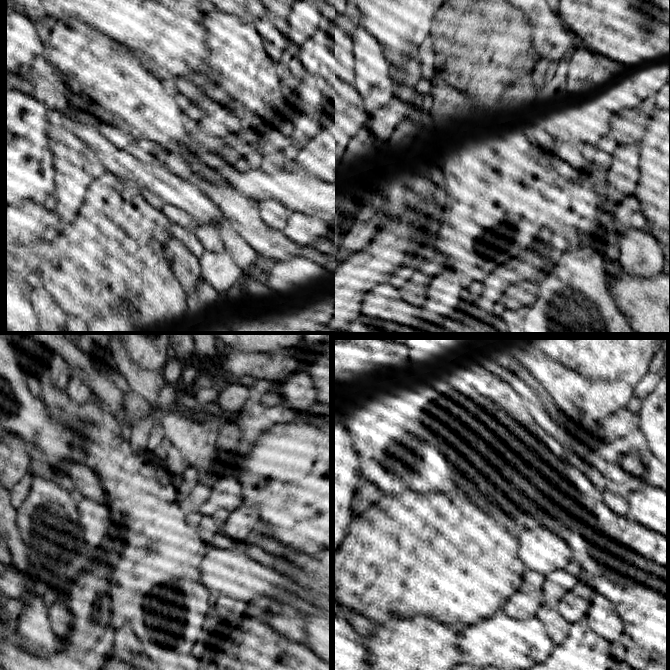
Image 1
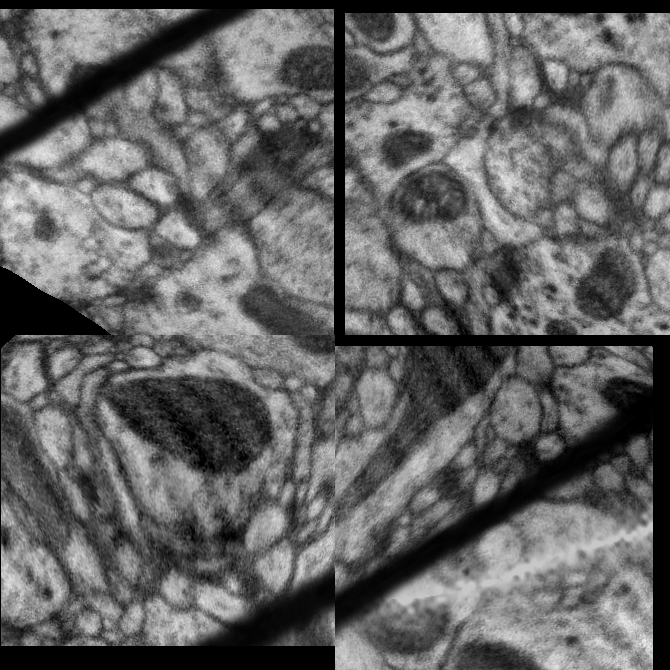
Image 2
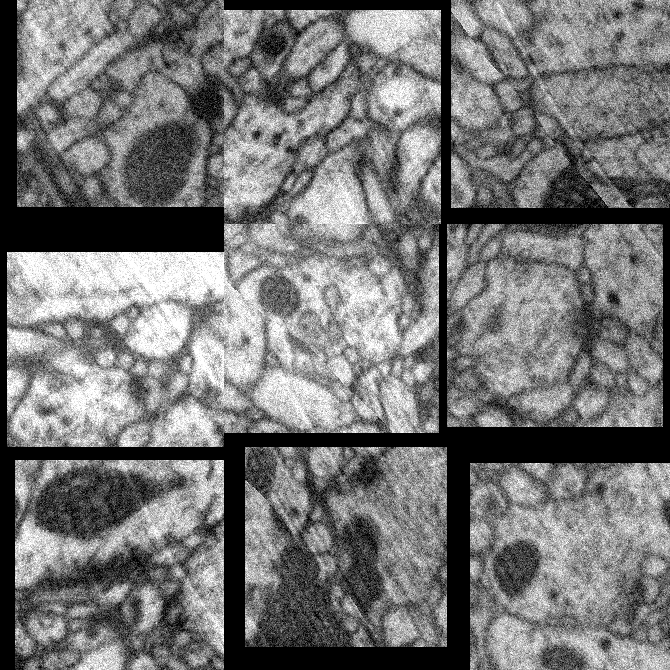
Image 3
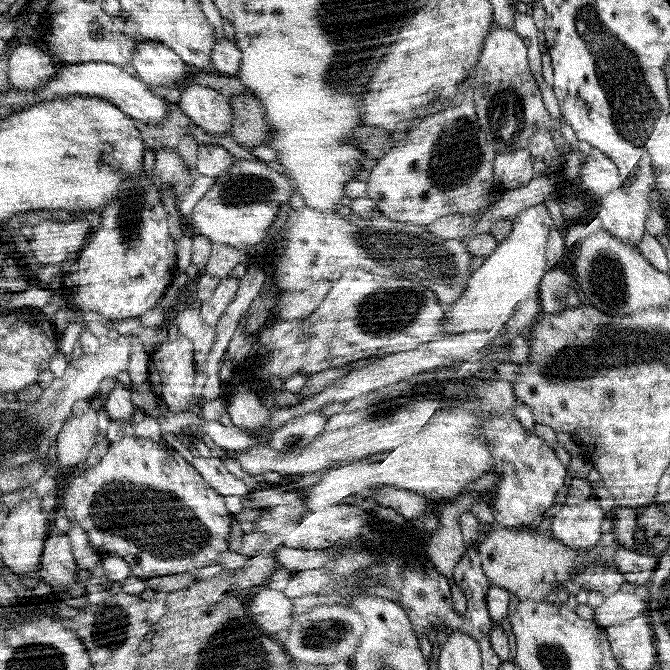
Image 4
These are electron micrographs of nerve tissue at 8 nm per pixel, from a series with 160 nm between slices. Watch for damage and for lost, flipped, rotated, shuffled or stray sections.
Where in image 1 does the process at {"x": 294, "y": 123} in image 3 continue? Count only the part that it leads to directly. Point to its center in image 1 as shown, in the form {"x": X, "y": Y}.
{"x": 475, "y": 428}

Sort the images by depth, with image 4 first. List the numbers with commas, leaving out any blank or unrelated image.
4, 2, 3, 1

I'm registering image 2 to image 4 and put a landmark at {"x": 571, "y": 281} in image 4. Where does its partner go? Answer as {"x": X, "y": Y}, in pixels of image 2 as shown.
{"x": 569, "y": 99}

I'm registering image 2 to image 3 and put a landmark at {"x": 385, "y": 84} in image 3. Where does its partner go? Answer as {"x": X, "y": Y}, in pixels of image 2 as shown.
{"x": 107, "y": 116}

